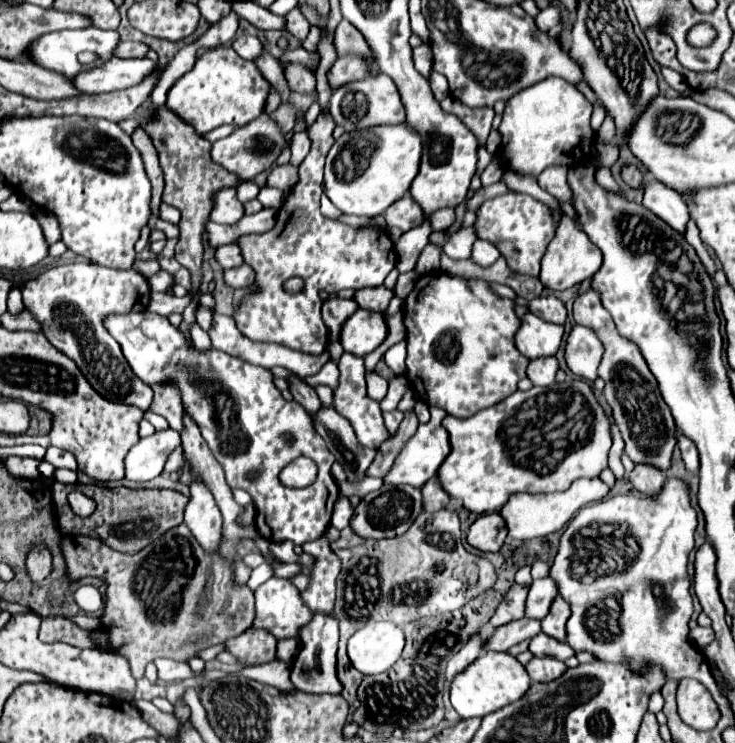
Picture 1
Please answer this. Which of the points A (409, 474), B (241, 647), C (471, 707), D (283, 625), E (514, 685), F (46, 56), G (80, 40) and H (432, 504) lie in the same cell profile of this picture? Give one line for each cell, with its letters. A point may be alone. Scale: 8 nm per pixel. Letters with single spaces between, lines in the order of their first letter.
A
B
C E
D
F G
H

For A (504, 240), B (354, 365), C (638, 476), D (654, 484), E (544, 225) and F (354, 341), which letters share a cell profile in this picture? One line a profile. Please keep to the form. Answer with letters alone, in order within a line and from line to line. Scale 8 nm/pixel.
A E
B
C D
F

